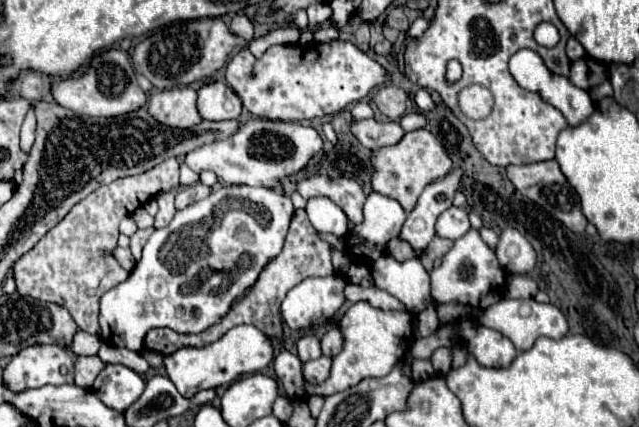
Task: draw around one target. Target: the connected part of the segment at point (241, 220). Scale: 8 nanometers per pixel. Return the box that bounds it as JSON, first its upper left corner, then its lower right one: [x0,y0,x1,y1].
[101,185,295,351]

